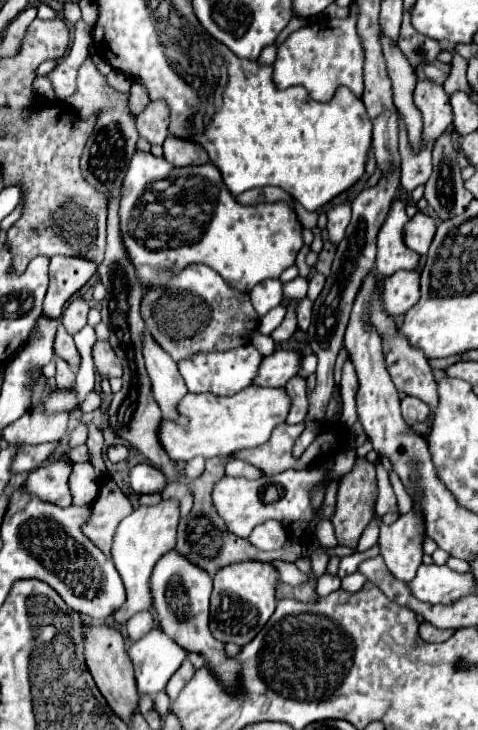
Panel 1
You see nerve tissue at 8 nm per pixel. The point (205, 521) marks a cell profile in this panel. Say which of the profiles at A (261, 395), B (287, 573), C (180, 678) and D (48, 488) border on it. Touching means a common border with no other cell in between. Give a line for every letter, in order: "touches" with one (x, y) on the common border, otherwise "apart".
A: touches (218, 455)
B: touches (281, 559)
C: apart
D: apart

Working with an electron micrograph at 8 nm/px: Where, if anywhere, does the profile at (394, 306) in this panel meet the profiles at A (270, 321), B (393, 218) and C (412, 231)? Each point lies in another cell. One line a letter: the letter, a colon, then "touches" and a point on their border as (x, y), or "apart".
A: apart
B: touches (401, 269)
C: apart

